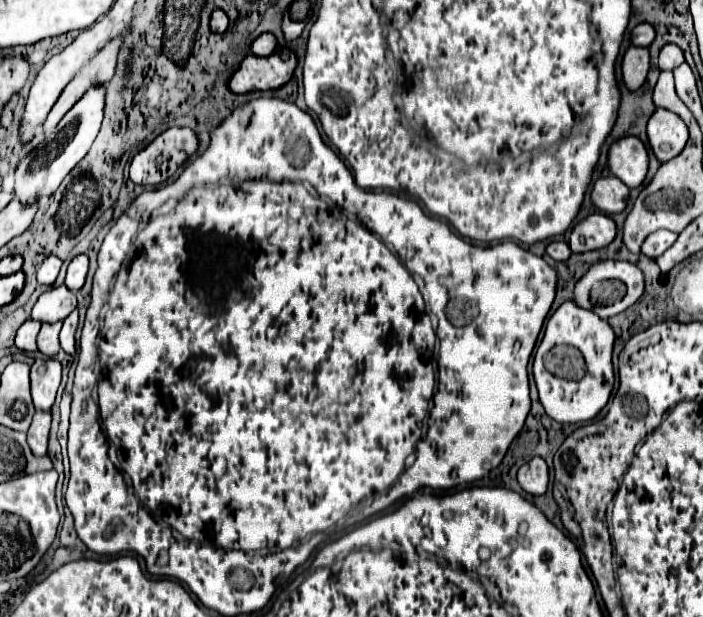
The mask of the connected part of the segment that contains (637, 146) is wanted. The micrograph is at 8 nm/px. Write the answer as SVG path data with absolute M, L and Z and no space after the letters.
M638 137L618 139L608 151L608 165L630 189L640 187L648 173L648 151Z

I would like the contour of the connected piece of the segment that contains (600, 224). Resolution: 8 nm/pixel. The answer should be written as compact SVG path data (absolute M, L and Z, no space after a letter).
M594 213L580 221L570 233L570 249L574 253L586 253L610 245L616 237L616 223L604 213Z

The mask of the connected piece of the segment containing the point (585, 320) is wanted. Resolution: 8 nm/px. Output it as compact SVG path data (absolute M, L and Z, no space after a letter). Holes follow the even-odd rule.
M574 301L562 303L554 311L554 315L548 319L544 337L542 337L536 357L534 357L534 379L536 379L538 393L540 393L540 401L546 409L546 413L554 421L582 423L582 421L594 419L604 409L604 405L608 403L610 393L614 389L614 367L612 367L614 337L616 335L608 321L600 319L596 313L590 313L590 309L582 309L582 307L574 305ZM580 351L584 353L584 359L586 359L586 375L580 381L568 381L566 365L574 365L574 371L584 373L584 359L582 359ZM544 367L546 367L546 371L544 371ZM558 377L564 377L564 379L558 379Z

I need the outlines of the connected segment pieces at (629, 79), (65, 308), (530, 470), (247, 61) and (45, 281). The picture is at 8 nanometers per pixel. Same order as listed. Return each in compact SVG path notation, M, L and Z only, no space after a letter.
M630 45L622 59L622 73L626 87L630 91L636 91L646 81L648 71L650 71L650 49Z
M60 285L40 295L38 303L32 309L32 319L38 319L42 323L56 323L64 321L68 313L74 309L76 309L76 295L64 285Z
M540 457L530 459L526 465L522 465L518 469L518 483L526 493L530 493L534 497L544 495L546 487L548 487L548 467L546 467L546 463Z
M286 47L276 49L270 57L246 55L240 67L232 73L228 89L232 93L278 89L290 81L294 67L296 67L296 55Z
M48 255L48 257L42 261L40 269L38 269L38 275L36 275L38 283L40 283L40 285L52 285L52 283L56 281L56 277L58 277L60 265L62 265L62 261L60 261L58 257Z

